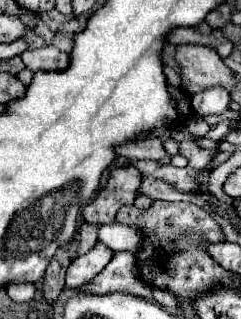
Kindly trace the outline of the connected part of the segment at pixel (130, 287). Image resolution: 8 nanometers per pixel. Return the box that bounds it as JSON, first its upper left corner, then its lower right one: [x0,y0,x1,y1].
[85,251,153,299]

